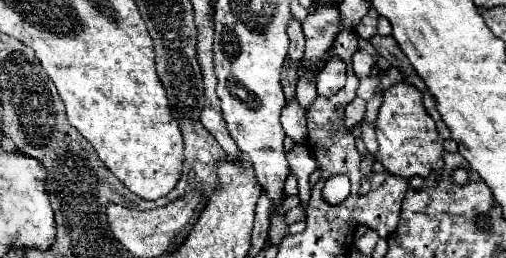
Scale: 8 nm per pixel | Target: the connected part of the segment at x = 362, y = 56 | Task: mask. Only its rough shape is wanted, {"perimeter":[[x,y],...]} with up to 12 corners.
{"perimeter":[[365,49],[353,55],[355,75],[371,75],[373,57]]}

